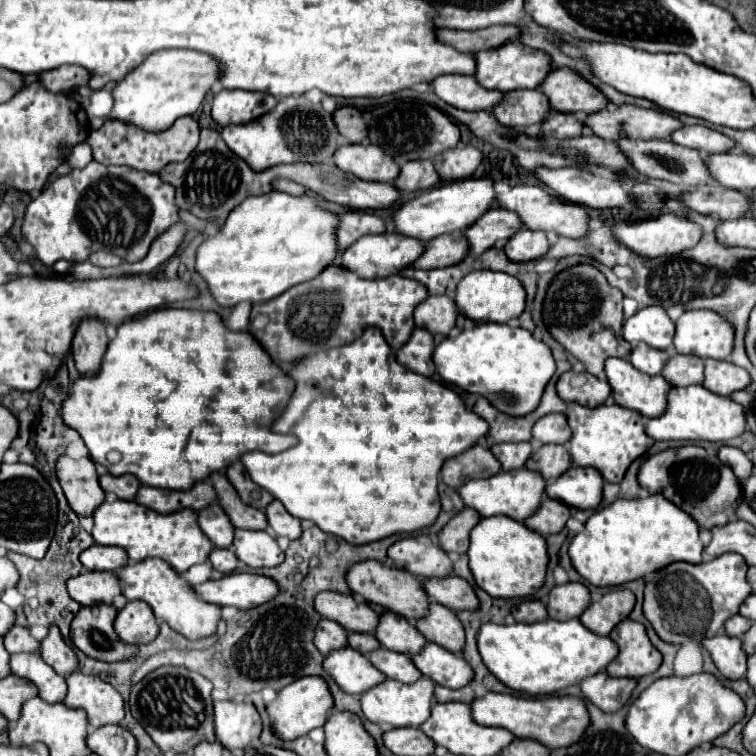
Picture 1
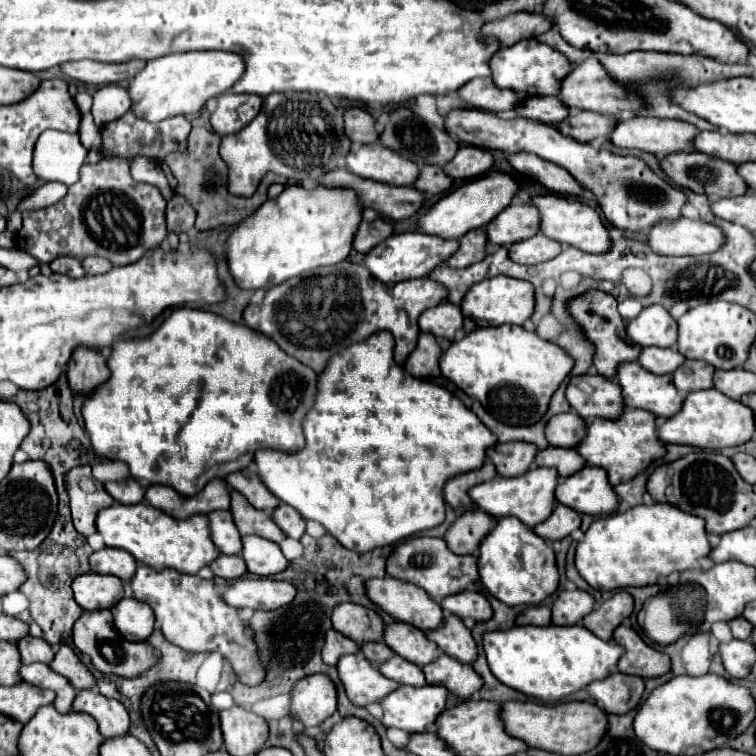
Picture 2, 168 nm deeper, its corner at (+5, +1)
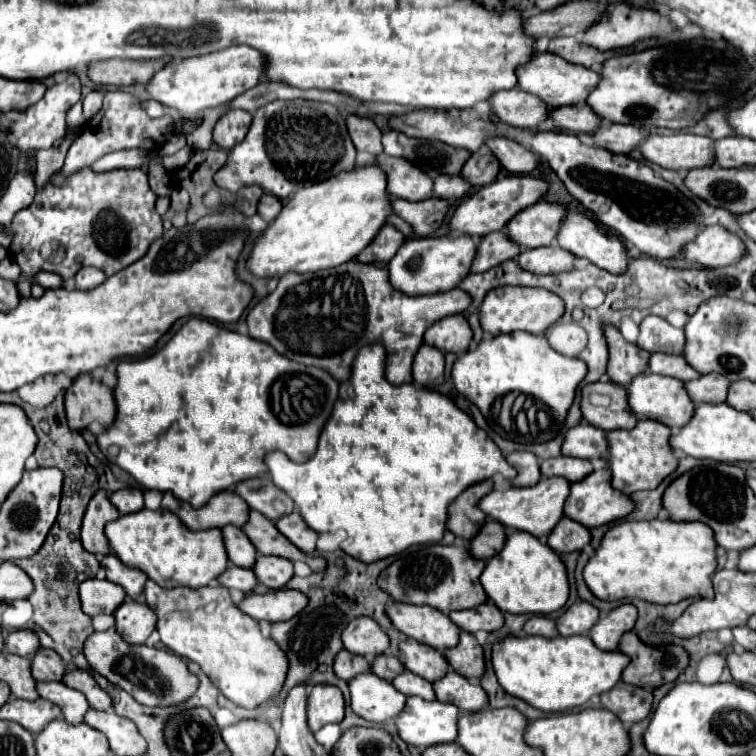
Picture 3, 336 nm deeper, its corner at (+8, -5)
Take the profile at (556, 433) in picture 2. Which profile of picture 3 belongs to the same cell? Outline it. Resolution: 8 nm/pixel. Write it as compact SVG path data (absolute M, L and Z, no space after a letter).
M580 422L576 428L570 428L562 446L562 454L586 460L604 458L606 452L608 452L606 432L588 422Z

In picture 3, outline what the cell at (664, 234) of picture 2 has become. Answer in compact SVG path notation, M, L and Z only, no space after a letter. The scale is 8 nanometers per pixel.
M706 226L684 250L684 258L704 268L722 268L740 262L746 256L744 242L722 226Z

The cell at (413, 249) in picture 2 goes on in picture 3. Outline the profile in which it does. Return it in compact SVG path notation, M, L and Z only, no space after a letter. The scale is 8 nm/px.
M448 234L438 238L410 238L390 260L390 282L406 294L436 294L456 288L470 274L472 260L478 250L478 238L468 234Z

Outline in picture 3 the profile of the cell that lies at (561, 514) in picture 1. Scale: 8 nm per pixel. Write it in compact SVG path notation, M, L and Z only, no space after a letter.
M562 518L556 528L548 536L548 546L558 552L558 554L568 554L568 552L580 552L588 542L590 542L590 530L582 526L580 522L574 522L570 518Z

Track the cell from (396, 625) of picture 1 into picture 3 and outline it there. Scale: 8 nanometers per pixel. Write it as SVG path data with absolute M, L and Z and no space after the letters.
M406 640L400 644L400 652L402 652L400 656L402 656L406 670L422 676L428 682L436 682L448 672L446 656L434 648L428 648L426 644Z

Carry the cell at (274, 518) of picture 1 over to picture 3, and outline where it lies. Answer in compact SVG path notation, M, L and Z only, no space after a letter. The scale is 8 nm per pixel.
M292 512L280 520L276 520L276 528L294 544L298 546L302 552L312 554L316 550L316 540L318 540L318 532L314 532L312 528L306 526L306 522L302 520L302 516L298 512Z

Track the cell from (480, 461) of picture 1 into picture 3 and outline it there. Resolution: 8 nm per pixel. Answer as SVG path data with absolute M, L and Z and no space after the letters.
M492 480L478 482L466 488L452 504L450 504L450 518L448 530L454 532L462 540L472 540L486 522L486 514L478 508L478 502L492 492Z

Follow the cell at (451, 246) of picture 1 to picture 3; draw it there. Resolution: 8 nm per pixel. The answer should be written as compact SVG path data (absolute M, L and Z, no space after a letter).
M504 232L486 234L478 244L478 254L472 262L472 272L484 272L506 260L514 260L520 254L520 246L512 242Z

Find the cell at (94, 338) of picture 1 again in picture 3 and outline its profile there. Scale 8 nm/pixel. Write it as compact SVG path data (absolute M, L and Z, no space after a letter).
M88 374L78 376L66 392L66 416L74 432L86 430L92 422L108 428L116 418L112 390Z

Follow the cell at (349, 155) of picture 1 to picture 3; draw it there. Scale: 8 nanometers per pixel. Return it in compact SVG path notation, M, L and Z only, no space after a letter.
M380 154L376 162L386 172L388 192L394 198L420 202L434 196L432 176L420 170L418 166L412 166L412 162L408 162L406 158L392 158L392 156Z

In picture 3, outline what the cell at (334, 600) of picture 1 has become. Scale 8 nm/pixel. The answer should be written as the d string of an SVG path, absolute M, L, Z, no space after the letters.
M356 618L352 620L342 634L344 648L352 654L376 658L386 652L390 646L390 638L380 630L380 626L372 618Z

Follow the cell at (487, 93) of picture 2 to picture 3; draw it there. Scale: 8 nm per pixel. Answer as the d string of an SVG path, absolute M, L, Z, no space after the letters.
M520 88L496 92L490 102L494 104L494 112L502 122L518 128L538 130L538 126L550 118L550 106L538 96Z

